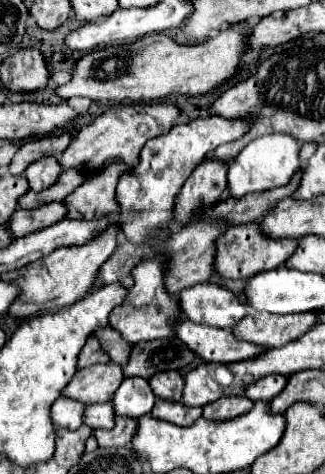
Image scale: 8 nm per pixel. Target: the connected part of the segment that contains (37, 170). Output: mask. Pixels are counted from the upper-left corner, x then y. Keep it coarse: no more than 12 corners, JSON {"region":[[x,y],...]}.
{"region":[[55,157],[27,167],[23,177],[31,191],[43,191],[61,173]]}

